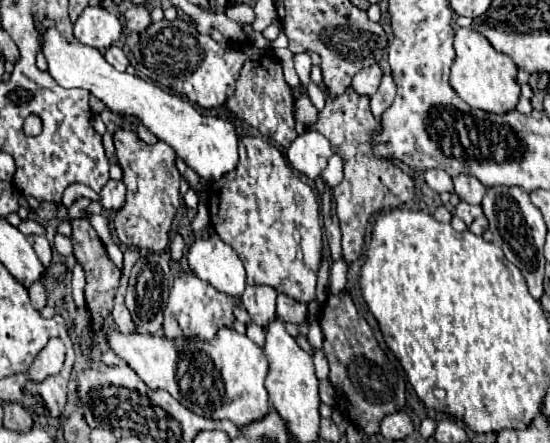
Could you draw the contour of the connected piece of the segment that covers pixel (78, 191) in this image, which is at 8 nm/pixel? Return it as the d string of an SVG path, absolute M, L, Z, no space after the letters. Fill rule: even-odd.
M71 184L67 190L65 190L65 196L63 196L63 204L65 206L71 206L77 198L89 198L89 200L97 200L97 194L91 190L91 188L85 188L83 184Z

